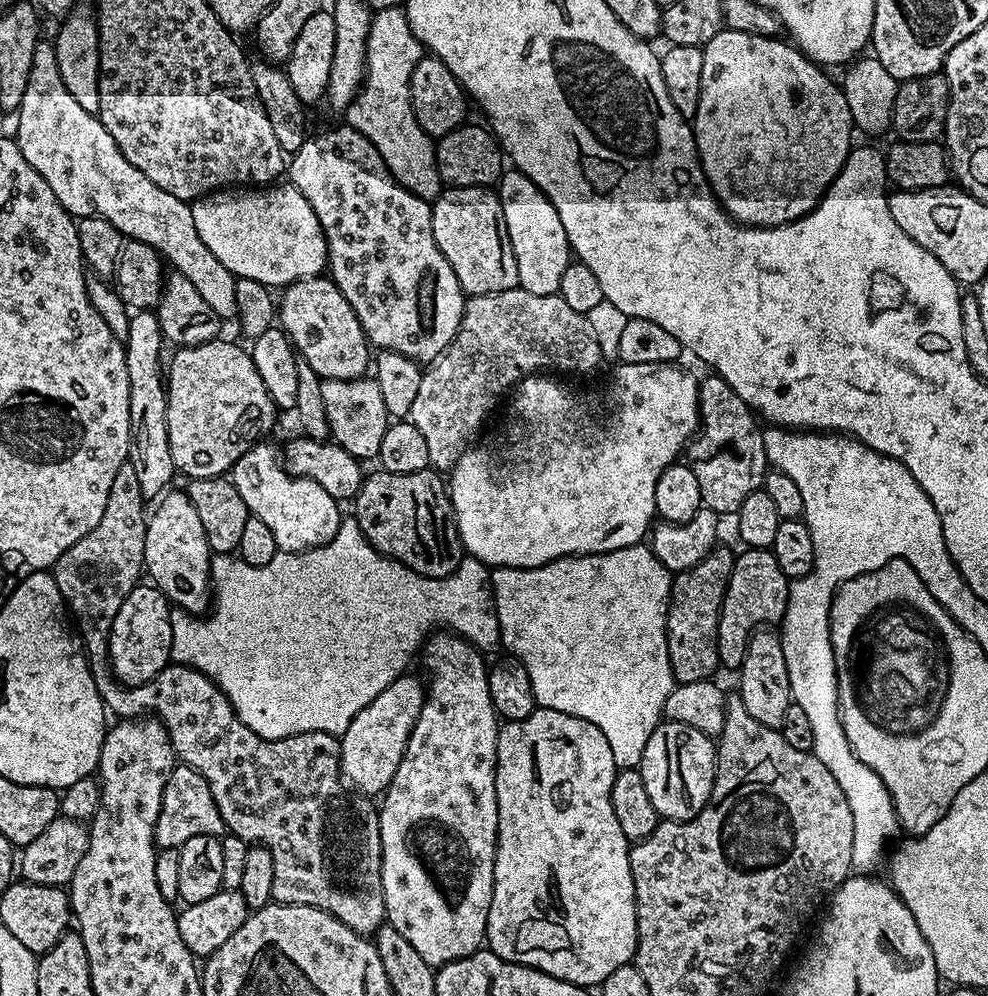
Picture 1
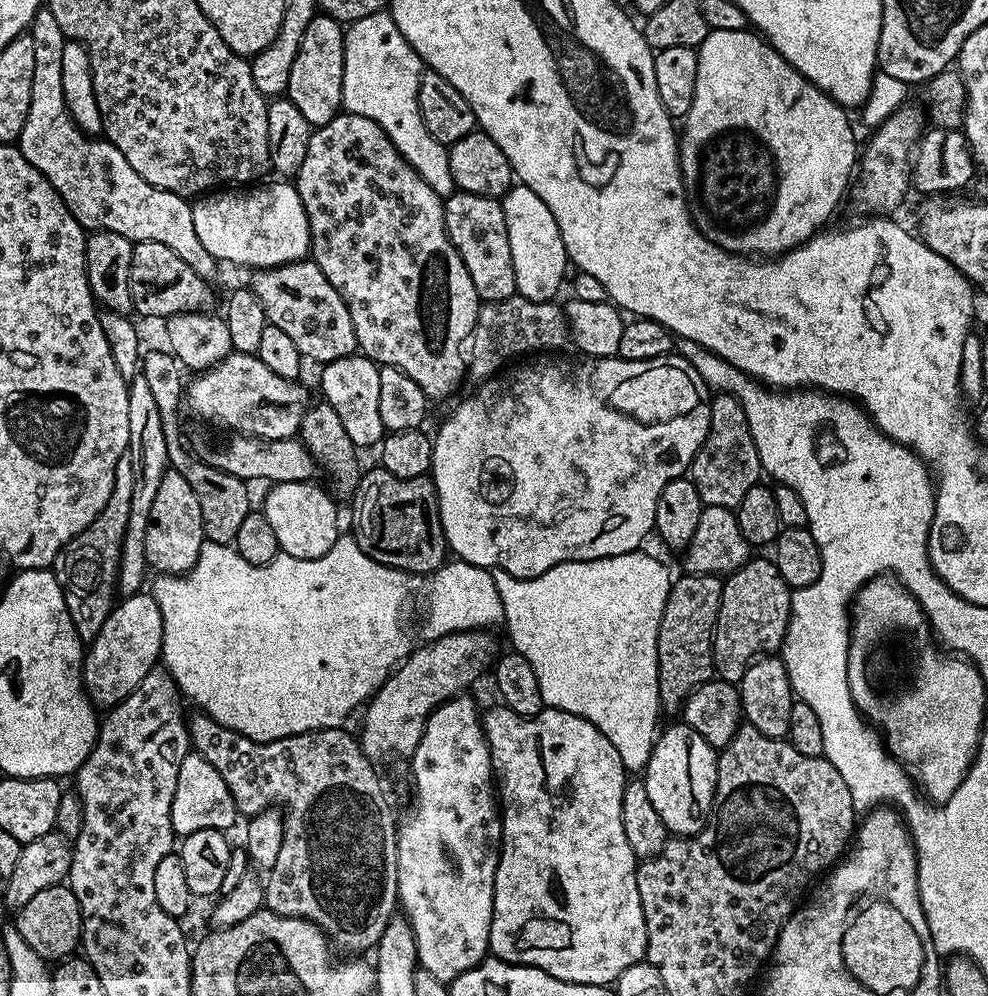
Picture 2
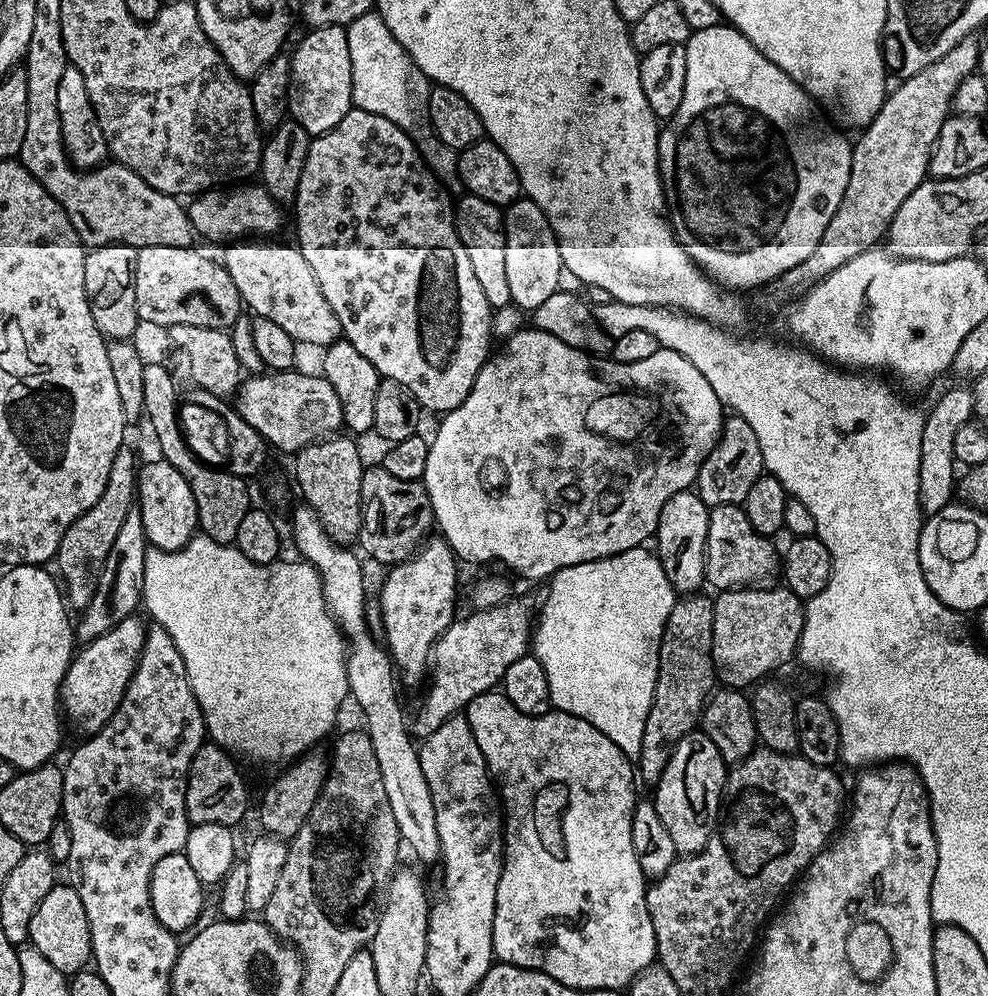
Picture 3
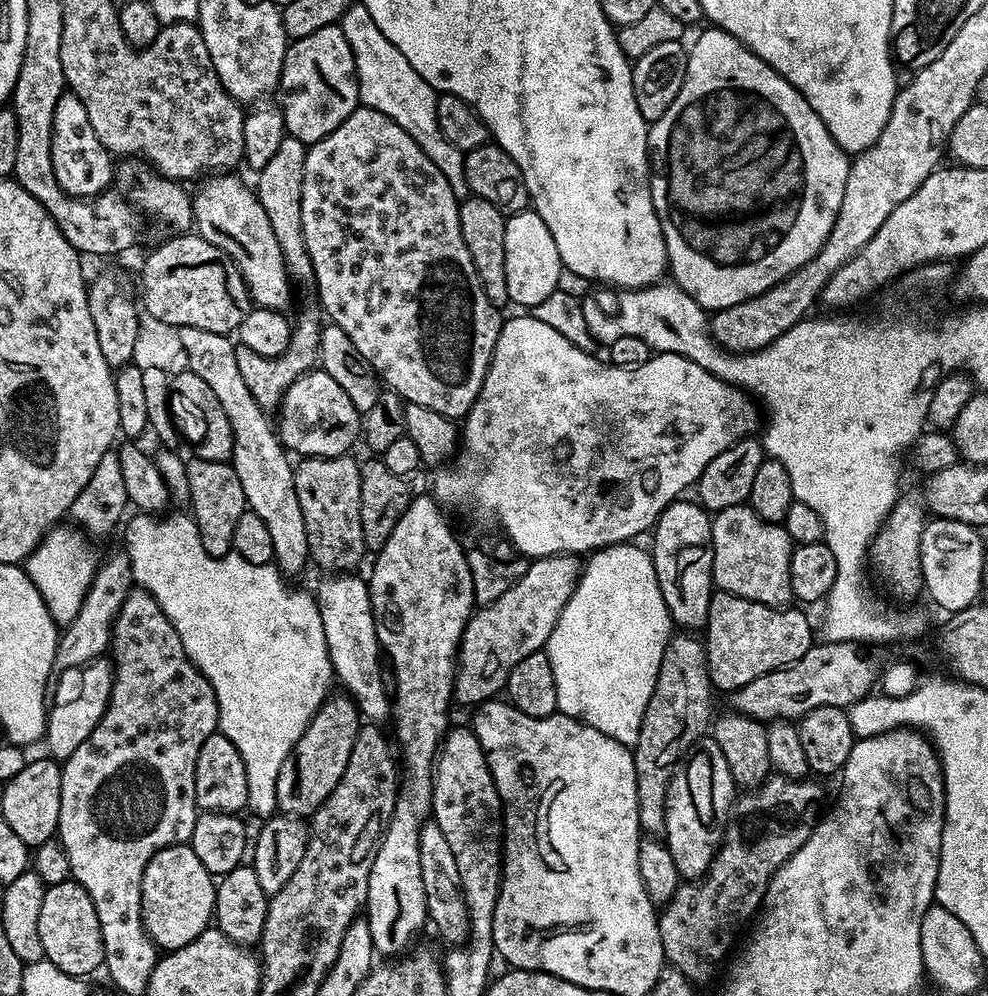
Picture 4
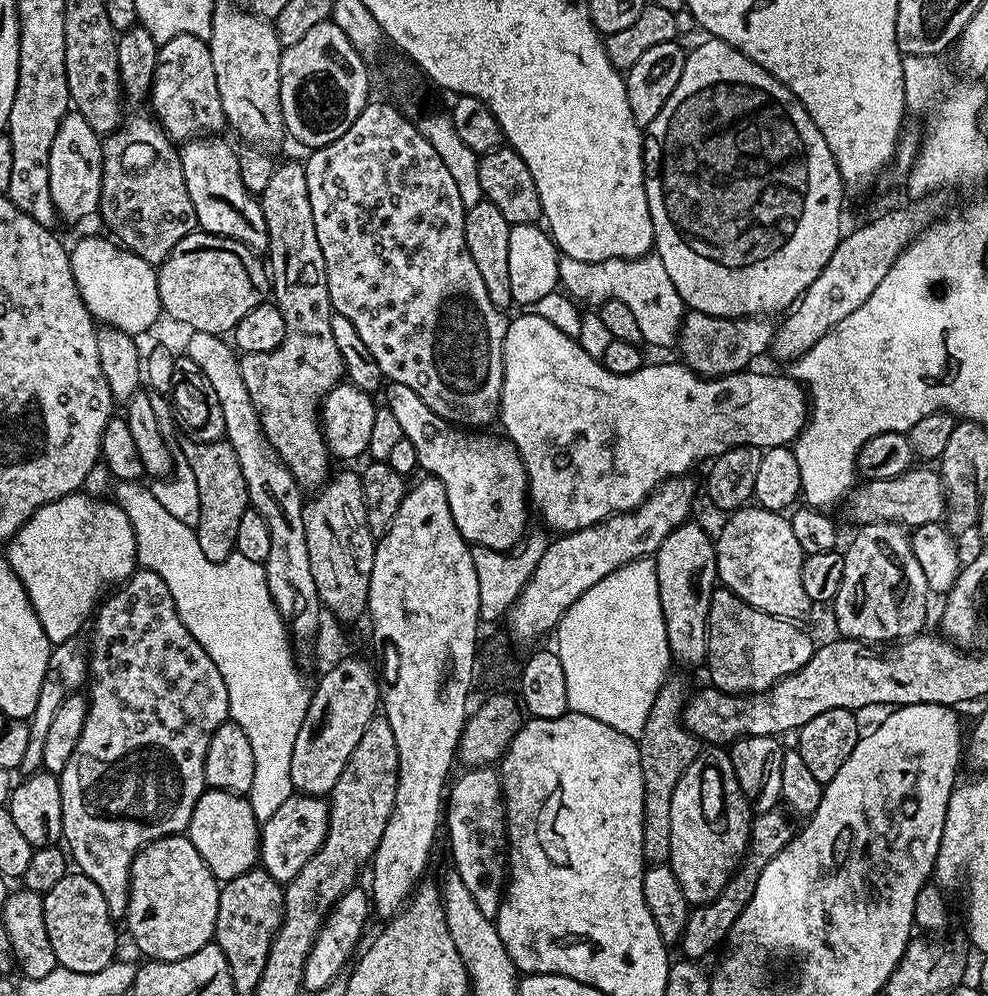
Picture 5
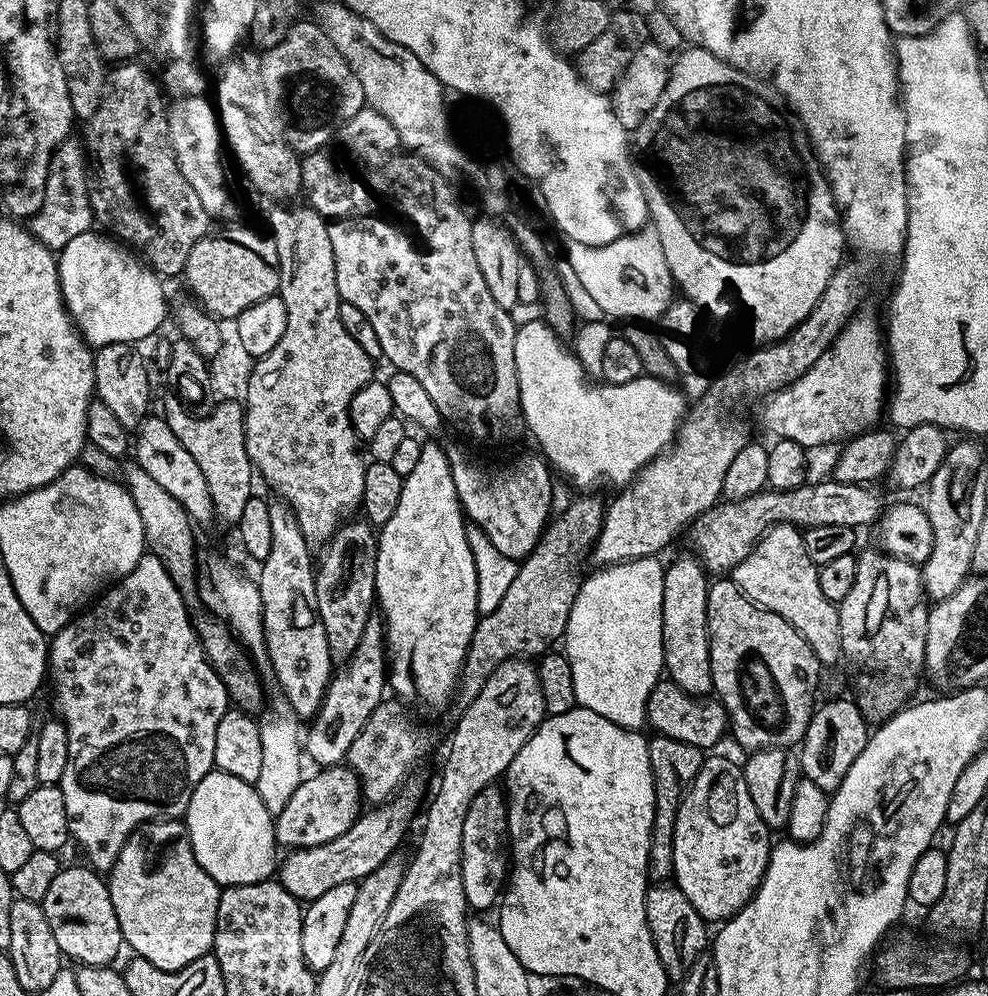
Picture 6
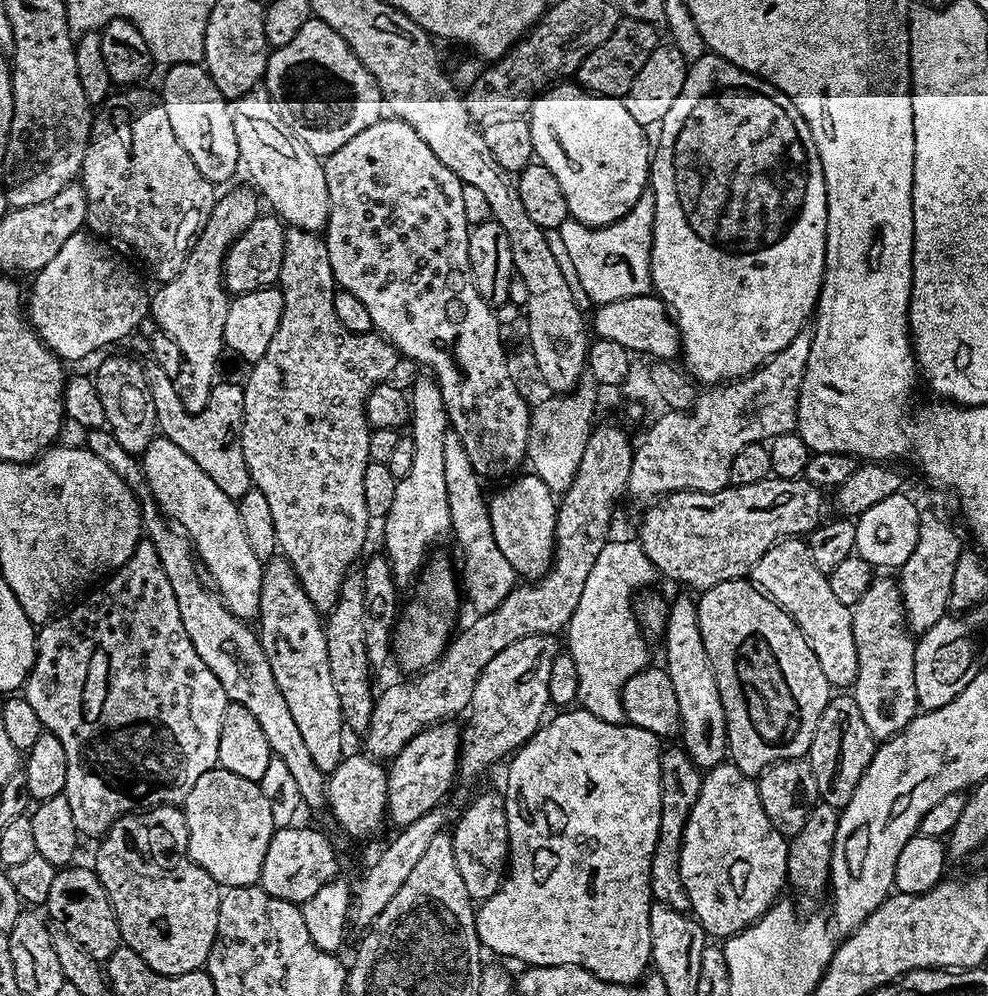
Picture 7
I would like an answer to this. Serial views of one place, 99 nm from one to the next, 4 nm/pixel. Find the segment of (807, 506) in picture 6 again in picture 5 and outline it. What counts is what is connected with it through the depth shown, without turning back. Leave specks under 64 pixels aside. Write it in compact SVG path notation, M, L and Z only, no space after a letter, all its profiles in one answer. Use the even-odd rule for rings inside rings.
M913 466L898 478L864 480L851 493L853 525L890 522L915 530L927 524L938 524L945 519L948 499L944 497L944 478L932 466Z

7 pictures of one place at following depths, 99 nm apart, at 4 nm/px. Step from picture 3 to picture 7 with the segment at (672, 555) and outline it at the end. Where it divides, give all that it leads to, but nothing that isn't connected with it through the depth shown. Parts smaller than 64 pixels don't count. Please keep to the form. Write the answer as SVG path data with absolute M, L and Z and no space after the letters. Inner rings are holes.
M680 596L668 606L668 621L662 637L664 661L662 667L668 673L674 694L678 698L678 710L682 725L682 747L702 770L717 768L728 756L728 731L722 698L718 694L718 682L714 682L714 670L702 642L702 630L698 630L698 610L693 597Z

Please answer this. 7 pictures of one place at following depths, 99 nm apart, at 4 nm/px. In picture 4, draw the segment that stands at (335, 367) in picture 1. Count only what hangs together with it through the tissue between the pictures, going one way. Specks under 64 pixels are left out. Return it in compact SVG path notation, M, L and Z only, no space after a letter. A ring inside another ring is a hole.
M236 174L209 175L203 181L205 184L194 192L192 215L195 231L206 238L206 242L218 246L238 266L253 305L287 309L294 284L282 258L282 246L278 246L278 238L274 238L270 218L266 218L266 210L262 210L262 202L255 191L232 175Z

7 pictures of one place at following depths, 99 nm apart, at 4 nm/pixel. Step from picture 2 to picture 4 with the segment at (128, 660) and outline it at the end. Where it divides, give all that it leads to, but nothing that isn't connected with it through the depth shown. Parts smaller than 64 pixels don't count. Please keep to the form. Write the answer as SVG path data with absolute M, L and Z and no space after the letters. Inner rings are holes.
M101 658L81 668L65 668L55 677L54 691L50 696L52 705L48 710L48 721L42 737L42 744L48 747L47 755L51 759L57 762L68 760L70 754L74 754L74 750L78 750L78 746L82 746L82 742L94 734L94 726L98 726L106 714L112 697L113 675L111 659Z

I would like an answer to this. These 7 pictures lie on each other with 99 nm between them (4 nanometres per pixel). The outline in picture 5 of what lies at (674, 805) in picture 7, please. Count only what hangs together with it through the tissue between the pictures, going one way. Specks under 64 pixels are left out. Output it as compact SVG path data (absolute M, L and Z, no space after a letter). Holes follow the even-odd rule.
M665 679L664 685L654 698L654 706L650 706L650 714L646 714L646 726L640 739L640 761L642 762L642 790L644 791L644 817L642 818L642 854L649 865L667 864L670 858L670 802L674 798L674 786L682 778L686 766L694 762L701 750L701 741L686 730L681 716L682 701L689 695L687 688L680 680Z

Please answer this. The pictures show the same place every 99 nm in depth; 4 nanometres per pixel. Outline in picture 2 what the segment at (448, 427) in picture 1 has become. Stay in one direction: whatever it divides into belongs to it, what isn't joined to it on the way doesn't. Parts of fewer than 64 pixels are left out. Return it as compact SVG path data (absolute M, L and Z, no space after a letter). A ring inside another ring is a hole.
M519 294L505 300L490 300L481 303L478 310L476 327L470 337L472 360L470 356L466 372L476 382L483 382L488 377L497 375L505 365L517 358L540 354L545 350L563 349L560 347L564 343L568 344L569 340L569 320L565 309L561 306L559 308L556 302L534 302Z

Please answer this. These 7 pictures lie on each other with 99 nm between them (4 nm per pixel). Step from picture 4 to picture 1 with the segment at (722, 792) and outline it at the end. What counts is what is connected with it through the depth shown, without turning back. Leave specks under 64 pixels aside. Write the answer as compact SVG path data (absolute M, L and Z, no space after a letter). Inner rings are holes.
M665 719L656 725L640 759L638 770L654 810L665 820L692 820L706 806L716 777L716 744L713 737L682 722Z

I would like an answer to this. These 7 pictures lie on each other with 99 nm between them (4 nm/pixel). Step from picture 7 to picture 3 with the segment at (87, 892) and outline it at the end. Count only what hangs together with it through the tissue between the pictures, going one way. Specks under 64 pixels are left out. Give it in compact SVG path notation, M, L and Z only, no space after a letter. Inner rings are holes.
M56 883L50 890L50 894L46 894L46 898L42 898L42 906L38 906L38 910L34 910L34 918L30 918L28 938L31 947L36 948L38 954L42 954L42 958L46 958L46 962L50 962L50 966L54 966L65 974L75 974L83 972L89 967L92 958L92 939L90 938L90 922L86 918L86 906L82 906L79 891L71 883L68 884Z

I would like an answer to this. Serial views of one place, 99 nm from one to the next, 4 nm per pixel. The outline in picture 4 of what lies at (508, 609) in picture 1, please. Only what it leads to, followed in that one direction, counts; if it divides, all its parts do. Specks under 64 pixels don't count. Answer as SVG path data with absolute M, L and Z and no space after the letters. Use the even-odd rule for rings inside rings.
M636 542L612 544L587 557L574 594L570 594L546 645L550 670L554 670L554 686L558 686L559 715L581 720L583 724L594 726L594 730L629 746L638 742L646 702L650 702L650 694L654 694L662 654L674 632L672 617L666 610L654 574L651 551L638 545Z

